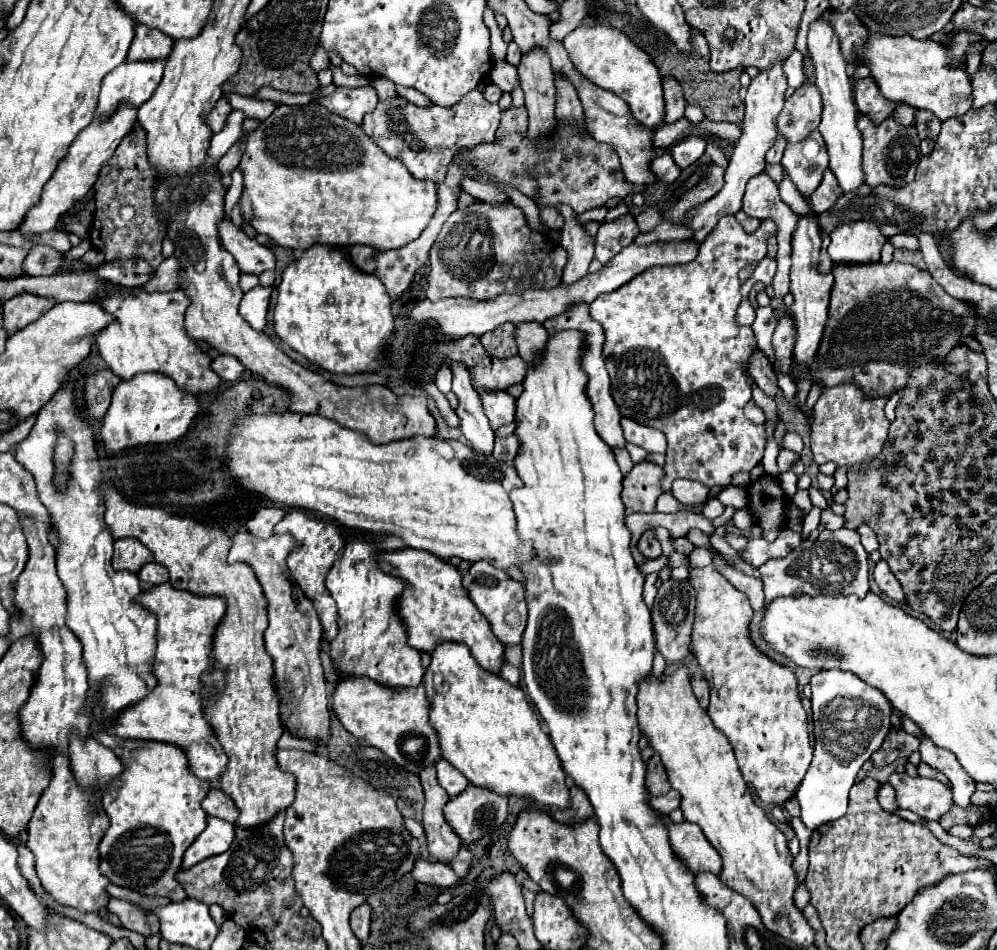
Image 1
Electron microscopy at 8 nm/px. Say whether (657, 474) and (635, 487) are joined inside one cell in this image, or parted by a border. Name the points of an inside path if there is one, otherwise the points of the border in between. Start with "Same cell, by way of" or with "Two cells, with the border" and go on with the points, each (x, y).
Same cell, by way of (638, 483)

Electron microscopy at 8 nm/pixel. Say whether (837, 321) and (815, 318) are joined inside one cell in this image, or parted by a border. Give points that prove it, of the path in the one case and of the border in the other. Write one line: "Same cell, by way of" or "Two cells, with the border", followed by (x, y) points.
Two cells, with the border (794, 365), (799, 362), (809, 364), (817, 353), (822, 333), (828, 320), (829, 300), (834, 284), (832, 272)

